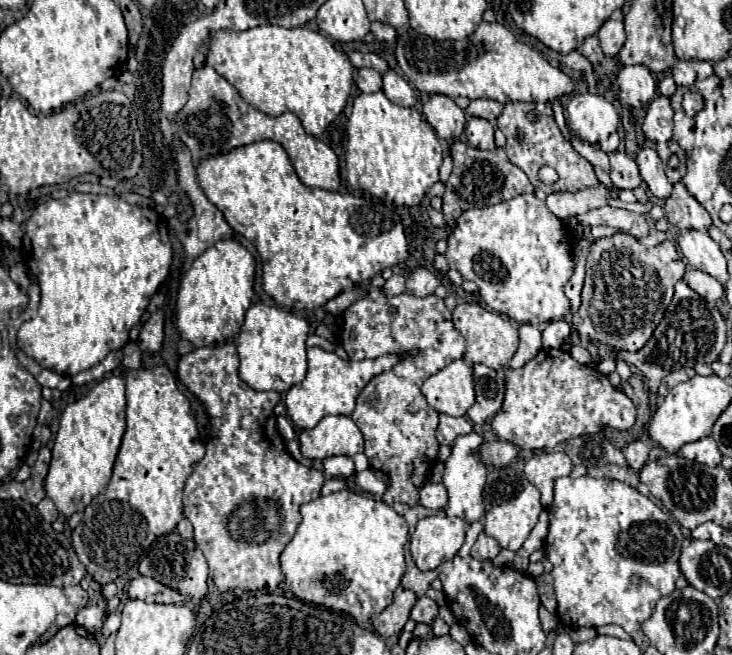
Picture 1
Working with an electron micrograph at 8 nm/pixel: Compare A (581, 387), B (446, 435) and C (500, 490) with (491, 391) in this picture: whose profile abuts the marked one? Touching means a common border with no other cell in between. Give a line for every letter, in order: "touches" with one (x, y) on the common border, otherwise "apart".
A: touches (502, 400)
B: touches (471, 421)
C: apart

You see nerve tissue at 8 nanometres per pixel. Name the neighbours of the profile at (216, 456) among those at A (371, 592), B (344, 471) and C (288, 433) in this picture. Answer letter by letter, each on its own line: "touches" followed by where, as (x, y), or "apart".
A: touches (292, 536)
B: touches (323, 472)
C: touches (278, 430)

